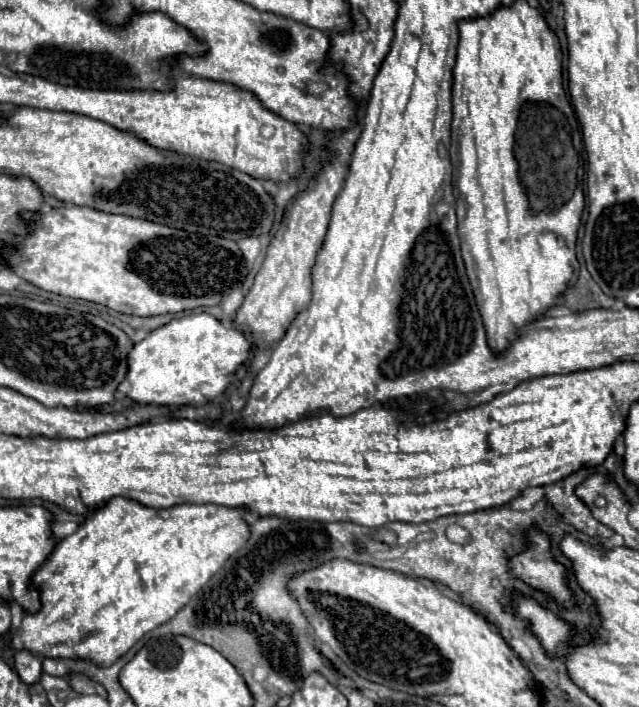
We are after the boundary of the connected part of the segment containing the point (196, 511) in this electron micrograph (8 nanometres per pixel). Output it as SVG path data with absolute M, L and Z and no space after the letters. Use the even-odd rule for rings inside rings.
M126 497L110 499L72 535L64 537L34 573L32 585L42 593L42 609L34 615L24 613L22 627L12 633L12 647L34 651L40 657L80 657L100 667L112 665L148 631L170 621L224 567L226 559L248 541L246 513L248 509L242 507L212 503L182 503L156 509Z

